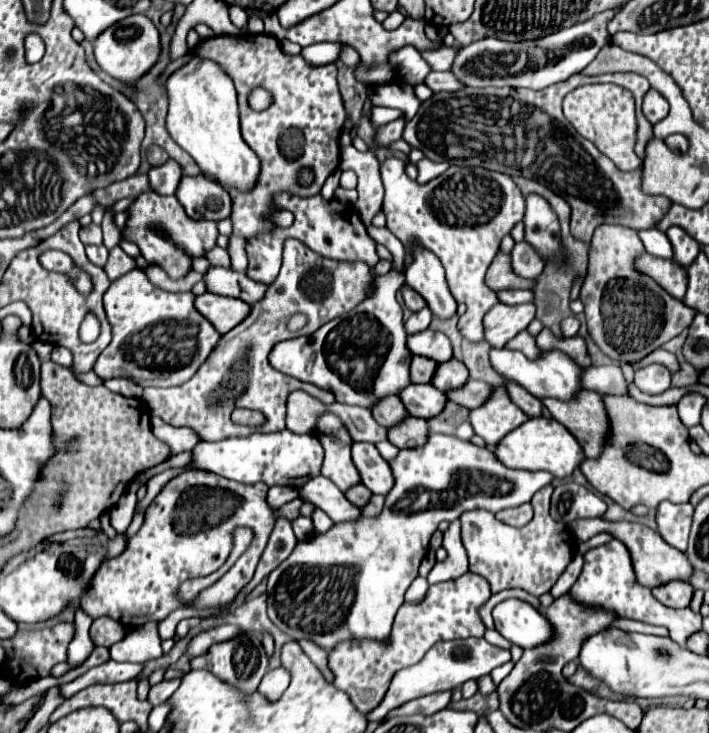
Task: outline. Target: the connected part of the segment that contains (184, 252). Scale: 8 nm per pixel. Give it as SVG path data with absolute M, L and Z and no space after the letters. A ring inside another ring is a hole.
M144 192L136 198L136 202L130 206L130 218L128 218L124 232L126 232L126 236L134 238L134 242L140 246L142 256L150 264L162 266L172 278L184 276L190 270L190 256L204 256L204 252L208 252L210 248L216 246L216 236L218 236L216 222L192 220L190 216L186 216L184 208L178 204L178 200L174 196L158 196L154 192ZM152 222L162 224L168 230L170 240L150 234L150 230L146 230L146 228Z

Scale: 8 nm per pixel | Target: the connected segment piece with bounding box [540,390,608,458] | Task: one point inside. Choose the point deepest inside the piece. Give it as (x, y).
(586, 419)

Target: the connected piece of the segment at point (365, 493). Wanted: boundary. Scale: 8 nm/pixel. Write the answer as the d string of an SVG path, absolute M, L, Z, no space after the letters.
M358 484L356 488L348 488L346 492L344 492L344 496L354 504L354 506L358 506L358 508L362 508L368 500L370 500L370 496L372 496L372 492L370 490L366 490L362 484Z

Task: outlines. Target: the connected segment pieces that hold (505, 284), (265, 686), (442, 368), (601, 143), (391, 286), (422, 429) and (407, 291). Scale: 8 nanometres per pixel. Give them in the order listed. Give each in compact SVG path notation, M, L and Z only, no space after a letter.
M496 254L494 262L486 272L486 286L492 290L510 290L510 288L530 288L534 282L520 278L510 268L510 254Z
M280 666L276 670L266 672L266 676L262 678L262 684L258 686L258 692L266 696L266 700L278 700L282 692L288 688L288 682L290 682L290 674Z
M452 358L446 364L438 364L438 372L434 372L434 380L430 380L430 384L442 392L448 392L464 386L466 380L468 380L466 366Z
M588 84L580 86L564 98L566 120L604 156L608 156L620 170L632 172L642 166L642 158L634 151L637 132L635 101L632 93L614 84Z
M388 272L386 276L376 276L374 278L374 290L370 296L366 296L354 310L336 316L334 320L326 322L322 328L318 328L310 336L298 336L286 342L280 342L274 346L270 352L270 364L288 374L294 376L302 382L316 384L318 388L328 388L330 392L336 394L338 402L352 404L352 406L362 406L362 408L372 408L374 402L378 402L382 396L388 394L398 394L402 388L410 384L410 358L412 354L406 348L406 330L402 322L402 306L396 300L398 288L404 284L404 272Z
M406 416L402 424L396 424L394 428L388 428L388 440L398 448L416 448L426 442L428 428L426 420L416 416Z
M404 286L404 288L402 288L402 298L404 298L404 304L406 304L412 312L418 312L420 308L426 306L424 298L422 298L418 292L414 292L410 286Z

